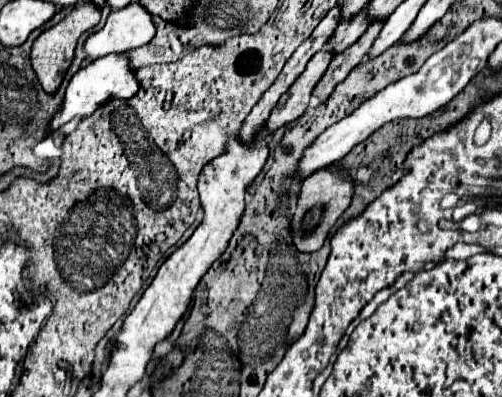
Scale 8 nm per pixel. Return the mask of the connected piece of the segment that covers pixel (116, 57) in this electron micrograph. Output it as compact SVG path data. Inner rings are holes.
M109 54L97 60L91 60L87 66L83 66L69 82L67 92L65 92L65 102L63 108L57 112L57 116L53 116L51 120L51 130L59 130L65 122L73 120L75 116L85 118L89 114L93 114L99 106L103 106L107 100L111 98L119 98L119 100L129 100L137 94L139 84L135 78L135 70L131 68L129 56L127 54Z

